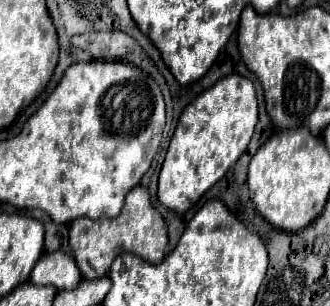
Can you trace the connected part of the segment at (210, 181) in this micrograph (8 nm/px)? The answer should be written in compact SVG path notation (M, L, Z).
M229 74L195 98L181 114L165 162L159 172L159 200L167 208L187 212L245 152L257 124L257 96L253 82L239 74Z

